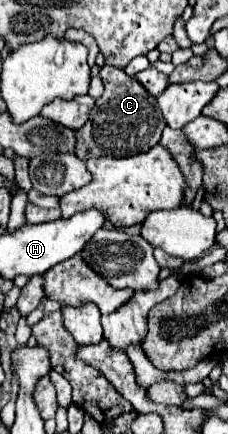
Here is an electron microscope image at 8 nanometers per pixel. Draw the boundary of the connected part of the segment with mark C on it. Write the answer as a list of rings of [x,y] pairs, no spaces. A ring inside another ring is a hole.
[[[106,64],[100,70],[100,78],[104,82],[104,94],[96,100],[96,106],[90,112],[90,120],[76,132],[76,156],[84,162],[88,158],[100,156],[134,156],[158,144],[166,122],[158,110],[156,98],[122,68]]]

